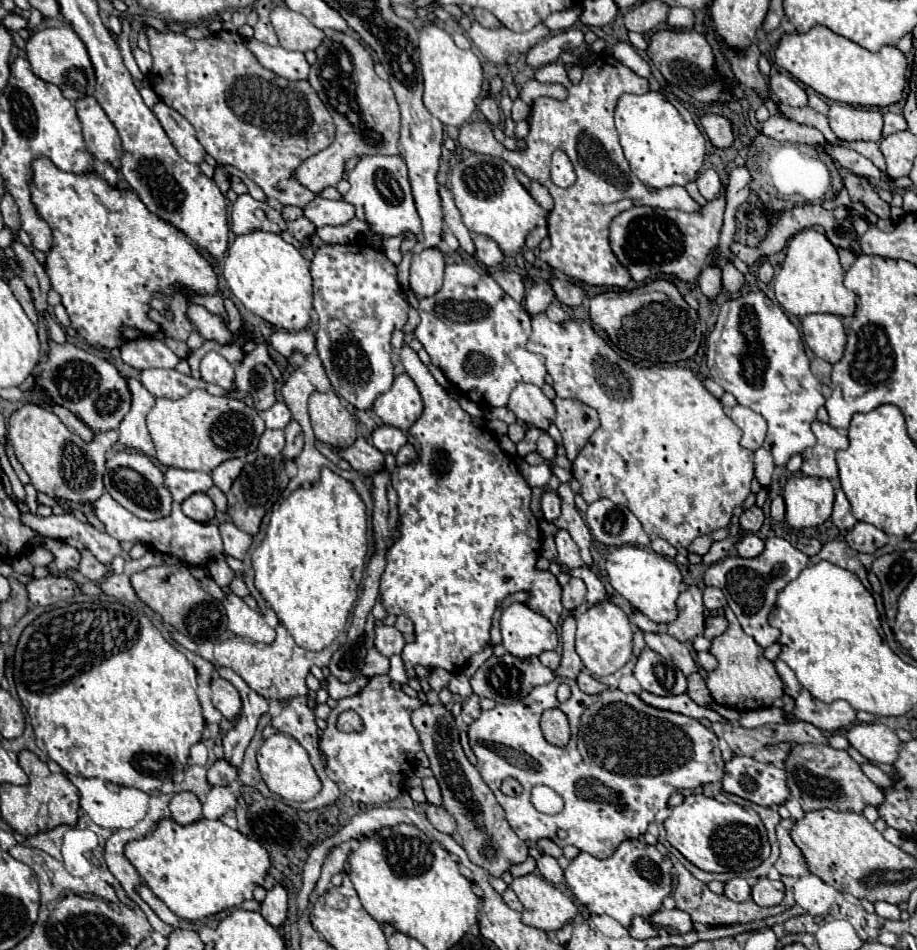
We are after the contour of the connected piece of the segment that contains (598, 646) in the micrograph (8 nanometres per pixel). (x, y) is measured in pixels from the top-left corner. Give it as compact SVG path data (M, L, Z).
M616 604L592 606L590 610L586 610L578 618L576 652L582 658L584 666L596 676L606 676L622 668L632 656L632 626L626 612Z

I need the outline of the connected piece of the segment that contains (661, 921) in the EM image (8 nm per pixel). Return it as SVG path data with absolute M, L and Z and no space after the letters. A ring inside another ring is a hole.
M664 906L654 912L650 918L650 924L656 926L656 928L662 928L666 930L668 934L684 934L684 932L690 932L692 930L692 920L688 914L684 914L682 910L666 910Z

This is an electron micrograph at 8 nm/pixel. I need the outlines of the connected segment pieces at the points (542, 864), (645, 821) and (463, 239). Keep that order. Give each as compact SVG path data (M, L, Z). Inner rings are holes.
M542 854L542 856L538 858L538 870L540 870L540 874L542 874L548 882L552 882L552 884L560 884L560 882L564 880L564 872L562 872L558 860L552 858L552 856Z
M556 676L550 684L532 688L532 692L516 704L496 704L492 710L484 710L480 718L470 724L468 738L478 758L476 768L482 774L484 782L496 794L496 800L504 808L506 820L518 838L530 842L538 838L550 838L560 848L572 844L596 858L608 858L614 854L620 842L642 836L646 832L646 826L654 820L656 812L668 806L668 798L674 792L694 790L708 782L720 782L724 774L724 760L720 756L718 738L710 728L702 726L698 720L646 706L636 694L626 694L618 688L590 696L578 688L576 680L568 680L562 676ZM560 682L568 682L572 690L572 696L566 702L556 700L556 688ZM552 706L558 706L570 720L572 740L566 748L556 748L548 744L540 732L540 716ZM506 776L512 776L522 784L524 790L520 796L504 796L500 792L500 784ZM536 784L550 786L564 798L564 810L560 814L540 814L530 804L530 788ZM560 828L568 832L564 840L558 840Z
M440 186L440 198L442 198L442 210L444 210L444 222L448 226L448 230L458 238L460 246L468 252L468 254L474 254L474 244L472 244L472 236L468 232L468 228L464 226L462 218L460 218L460 212L456 208L456 204L452 202L452 194Z

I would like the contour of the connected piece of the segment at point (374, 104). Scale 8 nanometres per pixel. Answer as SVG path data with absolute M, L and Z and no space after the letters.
M326 30L324 42L316 48L316 56L318 60L314 66L310 66L308 82L328 108L336 124L336 138L328 150L322 150L320 154L304 160L294 170L294 178L310 192L320 194L326 188L338 186L342 180L344 162L354 156L400 156L400 110L390 84L376 76L370 54L356 38L344 32Z

